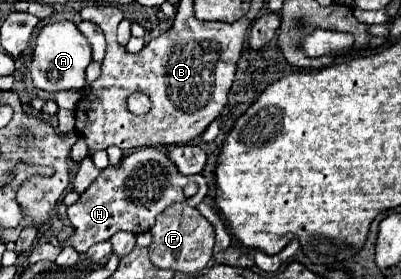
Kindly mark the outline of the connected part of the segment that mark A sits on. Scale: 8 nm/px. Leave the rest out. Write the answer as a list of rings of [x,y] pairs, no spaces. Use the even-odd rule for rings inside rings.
[[[53,22],[47,24],[39,36],[37,46],[31,60],[31,80],[35,88],[45,90],[49,94],[61,92],[61,90],[75,90],[81,92],[87,88],[85,82],[85,68],[91,62],[91,48],[87,44],[87,38],[77,30],[73,22]]]

